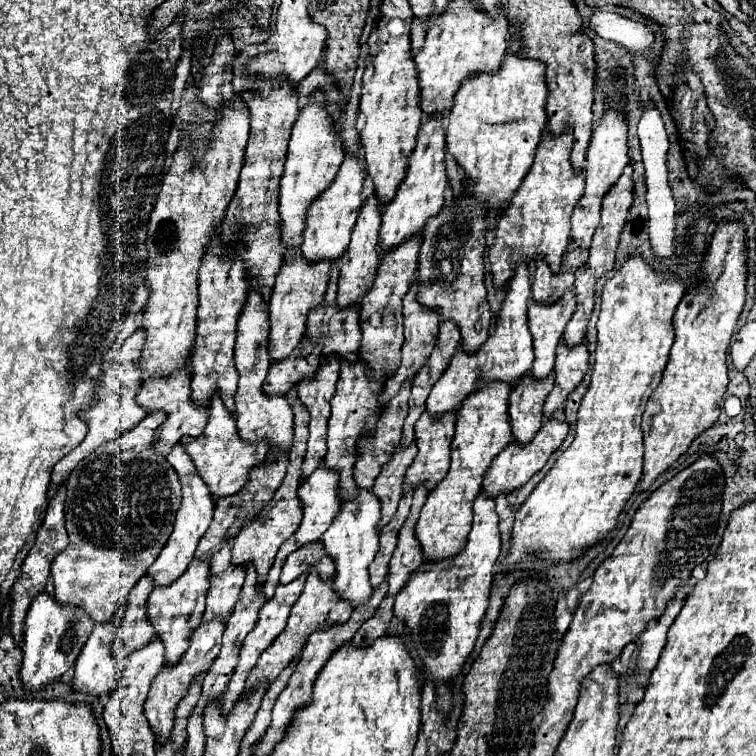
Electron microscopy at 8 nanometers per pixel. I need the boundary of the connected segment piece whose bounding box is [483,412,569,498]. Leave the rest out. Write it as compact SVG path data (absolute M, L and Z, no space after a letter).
M557 412L551 420L547 420L543 424L543 428L537 432L537 436L529 444L525 444L525 446L515 444L515 442L507 444L507 448L491 462L491 468L489 468L489 472L487 472L485 480L483 480L485 496L497 498L499 494L509 494L509 492L521 488L523 484L527 484L531 480L531 476L537 474L547 464L551 454L555 450L559 450L559 446L563 444L565 436L567 436L567 430L569 430L569 426L565 422L559 422L559 412Z

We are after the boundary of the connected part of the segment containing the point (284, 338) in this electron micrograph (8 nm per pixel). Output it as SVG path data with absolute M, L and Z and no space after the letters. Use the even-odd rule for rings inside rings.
M289 252L285 256L285 262L277 274L277 282L273 288L273 296L269 302L269 356L271 360L285 360L293 354L293 350L299 346L301 338L305 336L307 328L307 312L311 308L317 308L327 292L329 284L329 264L309 264L301 252Z

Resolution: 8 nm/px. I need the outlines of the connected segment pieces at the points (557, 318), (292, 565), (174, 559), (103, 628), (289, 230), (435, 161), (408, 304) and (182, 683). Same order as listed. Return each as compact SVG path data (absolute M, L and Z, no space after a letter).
M567 290L559 302L545 306L533 302L529 308L529 330L533 334L535 362L533 376L547 378L553 372L555 348L563 338L563 328L575 312L575 294Z
M313 542L303 548L297 548L293 554L289 554L283 572L281 572L281 584L287 584L289 580L295 580L295 576L301 576L303 572L309 572L311 568L317 570L321 578L333 578L335 576L335 564L327 556L323 542Z
M177 444L171 450L171 454L167 456L167 460L179 476L179 482L183 486L183 494L181 494L181 506L177 512L177 522L175 522L173 534L171 534L171 540L167 540L163 552L157 556L157 560L151 564L151 568L145 572L153 580L153 586L169 586L169 584L173 584L173 580L177 580L187 570L187 566L191 564L191 560L195 556L195 548L197 548L201 536L207 532L207 528L211 524L213 510L215 510L215 504L209 496L209 488L199 478L199 474L195 470L189 454L185 452L185 448L181 448L181 444Z
M95 624L87 644L83 646L77 662L71 686L75 692L103 696L115 690L123 664L119 664L111 654L111 644L115 642L115 624Z
M313 92L309 96L307 108L299 114L293 126L287 162L285 162L285 170L283 170L281 186L279 186L279 232L281 232L281 242L285 250L301 248L307 208L311 200L315 200L315 196L319 196L319 192L323 192L323 188L331 184L343 158L345 158L345 152L341 148L341 140L335 134L335 128L325 112L325 92Z
M429 116L429 120L421 126L417 136L417 146L409 160L409 170L403 180L403 184L397 190L397 196L393 202L389 202L383 208L381 214L381 252L391 252L391 248L397 248L403 240L409 240L413 236L419 236L423 228L427 226L427 220L431 216L437 216L445 204L445 192L447 188L447 176L445 176L445 130L443 130L443 116Z
M413 284L403 300L403 316L405 316L405 344L403 344L403 358L401 358L401 366L399 372L395 376L391 376L387 380L387 384L383 386L383 396L379 396L379 408L383 408L383 404L387 404L387 400L391 400L391 396L395 396L395 392L399 392L399 388L403 386L405 380L413 380L415 374L423 368L423 364L427 364L431 350L435 346L437 340L437 332L439 332L439 322L441 316L435 316L439 312L431 312L431 308L419 308L419 302L415 298L417 292L417 284Z
M221 620L201 622L201 626L193 632L189 650L185 652L181 662L175 664L175 666L163 666L161 672L155 676L155 680L151 684L151 690L149 690L149 696L147 696L147 702L145 702L145 716L147 716L149 726L151 726L151 730L157 738L155 742L167 740L167 736L171 734L171 728L175 724L175 708L179 706L179 700L187 694L187 688L191 686L191 680L195 680L195 676L207 672L211 668L211 664L215 662L215 658L219 656L223 630L225 630L225 624Z

